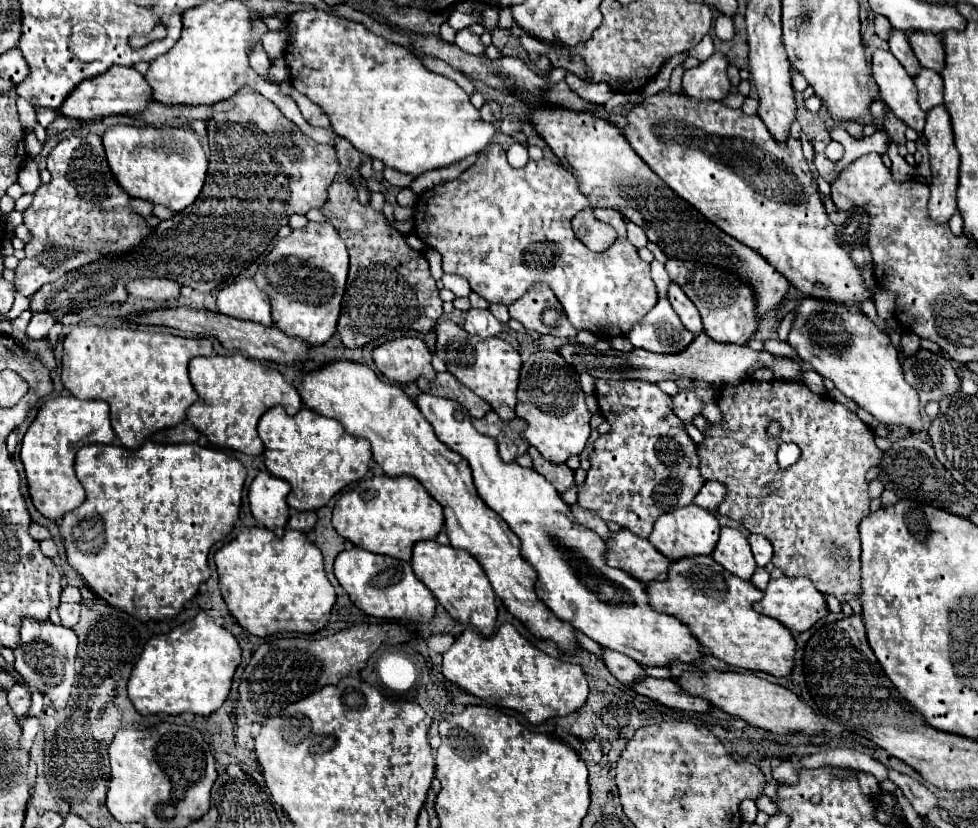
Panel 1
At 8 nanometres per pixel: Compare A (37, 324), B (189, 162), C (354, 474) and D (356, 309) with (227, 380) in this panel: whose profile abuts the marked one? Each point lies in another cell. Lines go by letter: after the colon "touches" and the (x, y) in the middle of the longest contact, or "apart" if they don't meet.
A: apart
B: apart
C: touches (265, 412)
D: apart

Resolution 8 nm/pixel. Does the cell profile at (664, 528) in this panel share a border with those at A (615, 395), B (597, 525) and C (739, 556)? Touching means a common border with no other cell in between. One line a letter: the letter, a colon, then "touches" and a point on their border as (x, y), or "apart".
A: touches (665, 513)
B: apart
C: touches (716, 542)

